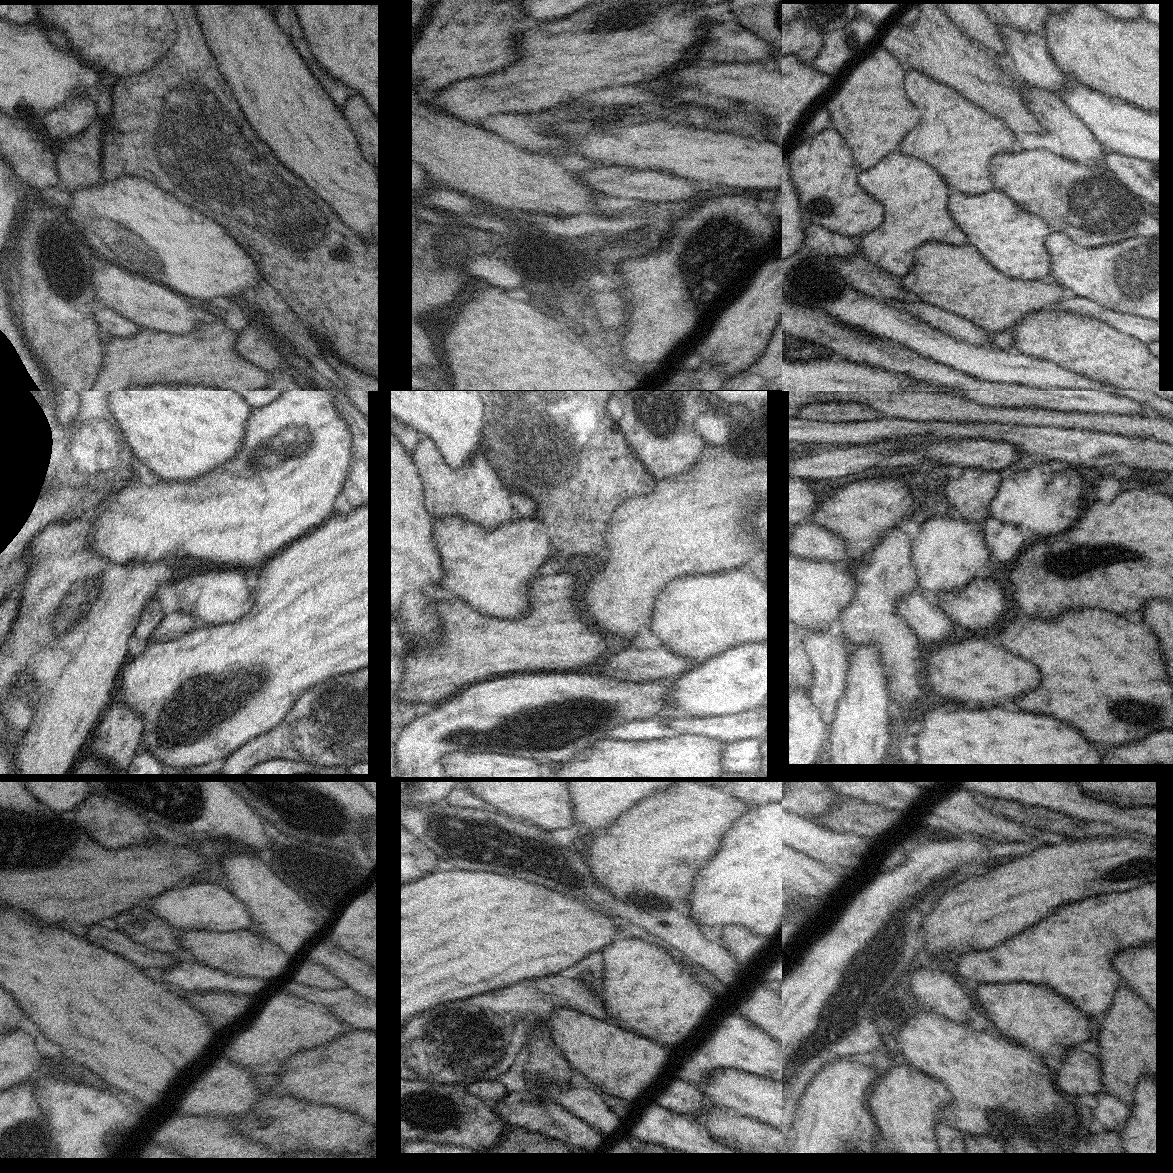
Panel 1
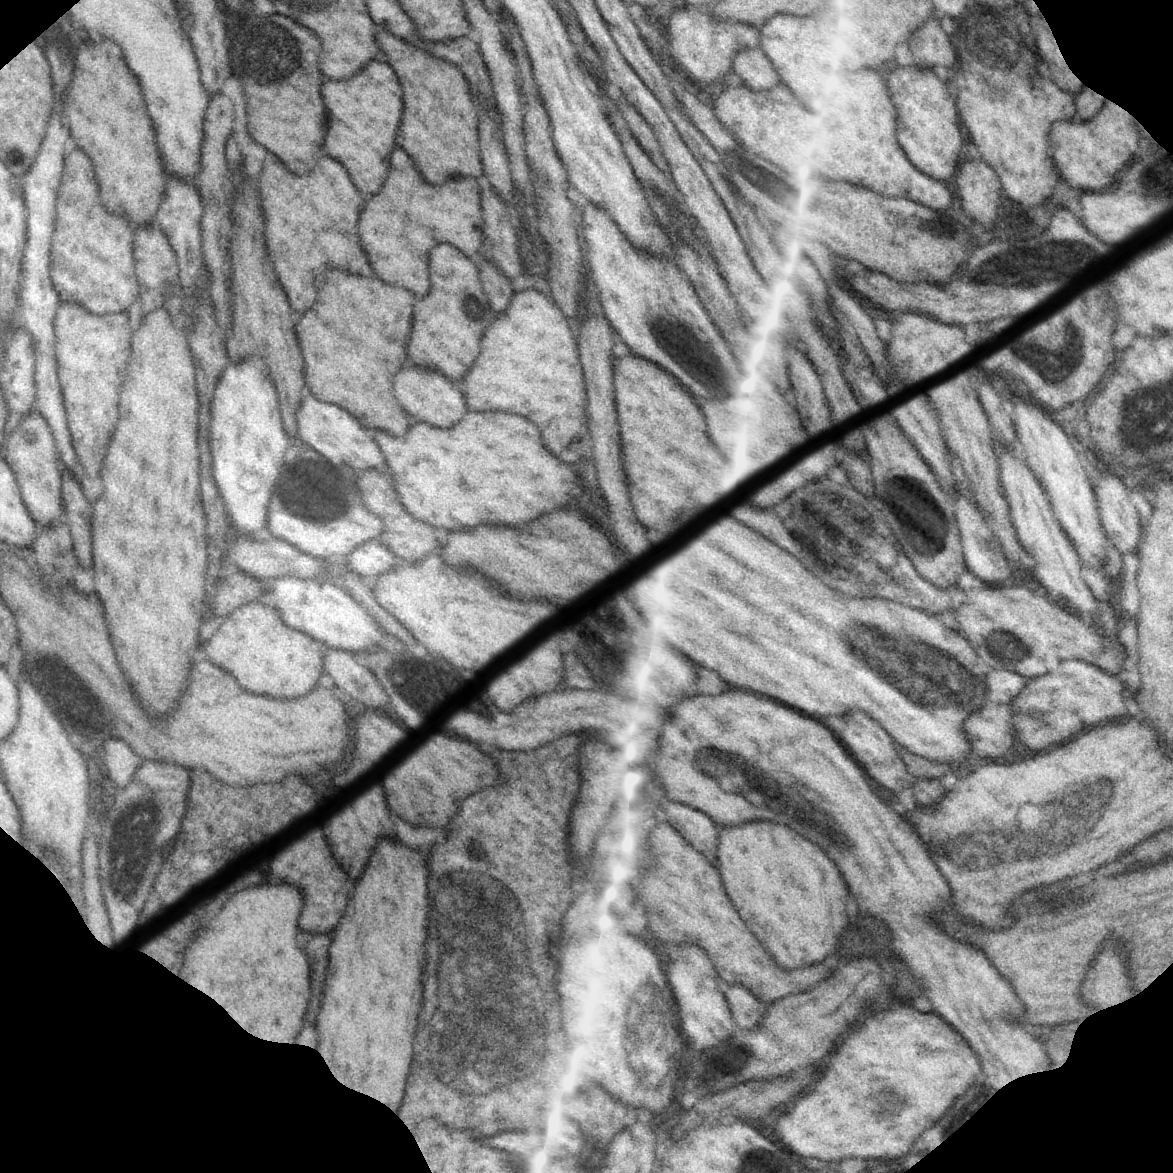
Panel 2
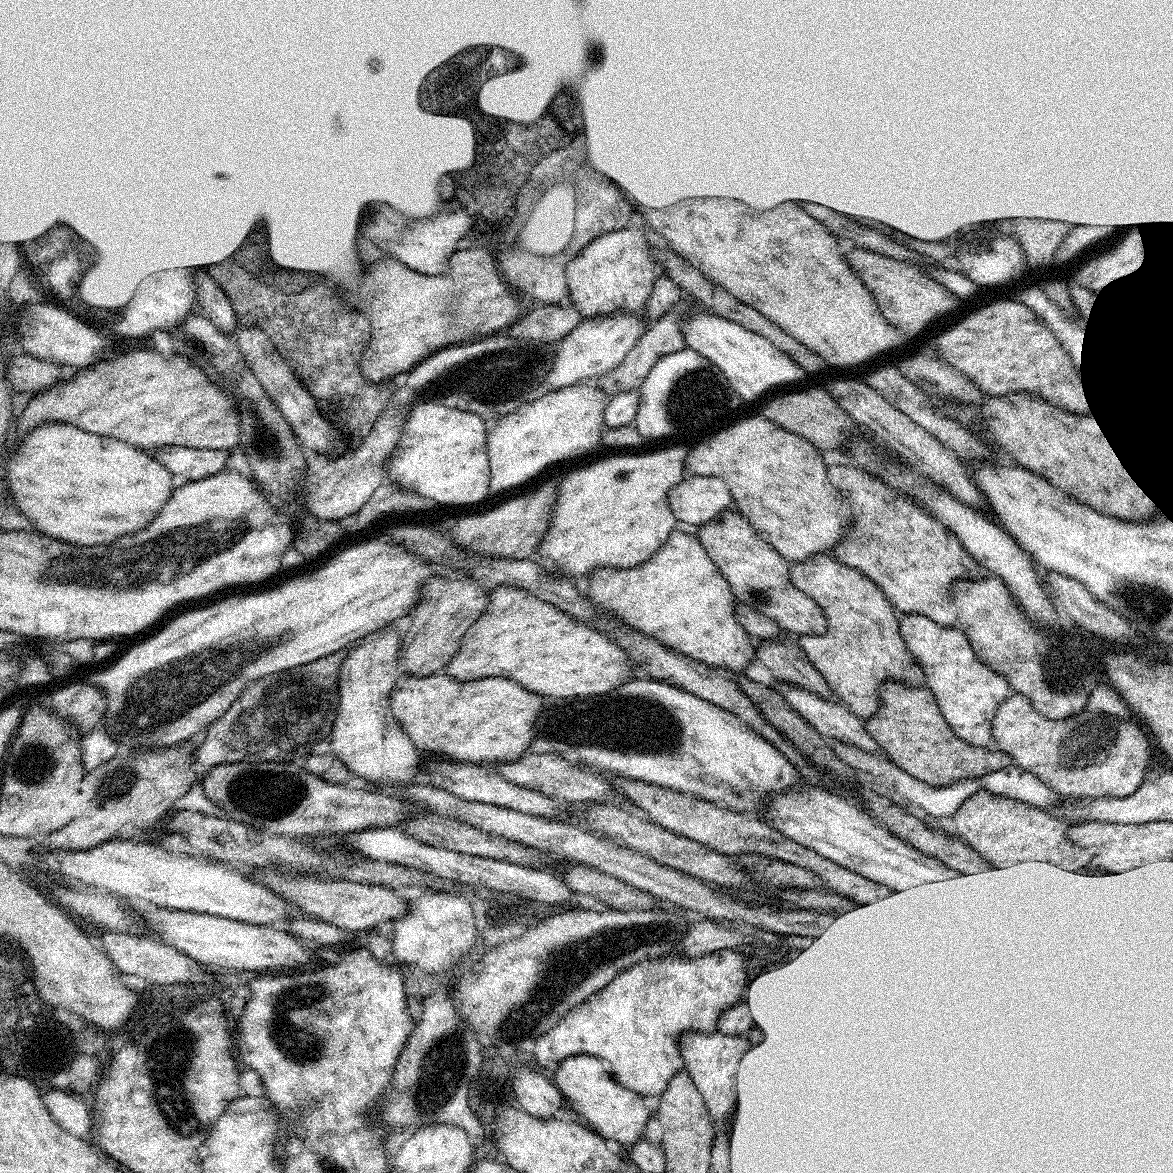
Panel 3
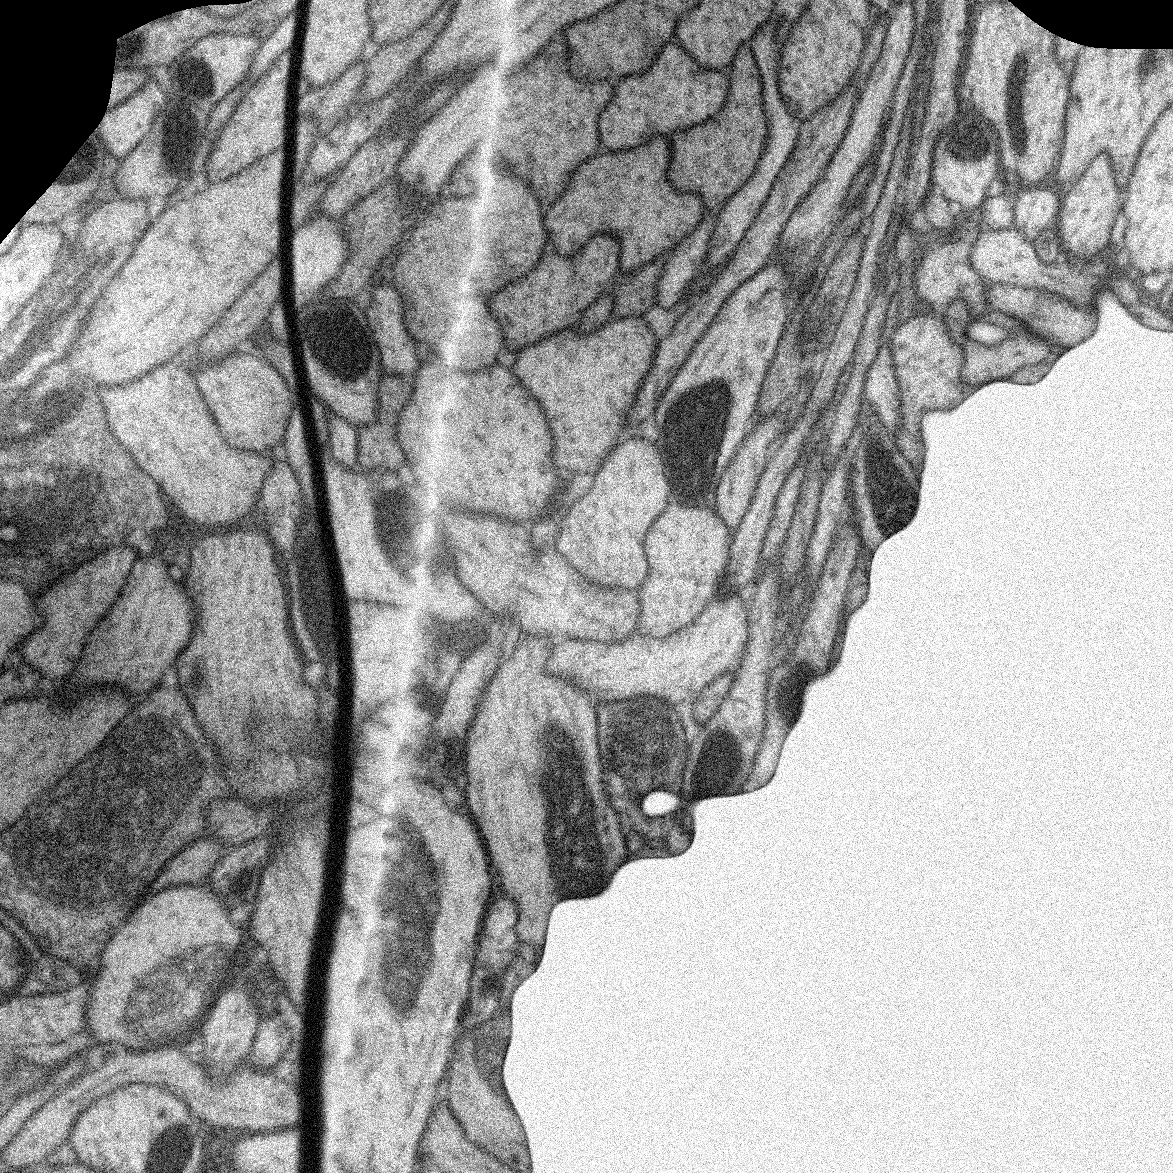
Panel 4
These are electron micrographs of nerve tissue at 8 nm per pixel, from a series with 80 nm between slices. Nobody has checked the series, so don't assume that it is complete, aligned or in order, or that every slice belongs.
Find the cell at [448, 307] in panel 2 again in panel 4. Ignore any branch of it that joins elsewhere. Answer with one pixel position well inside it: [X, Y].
[551, 299]

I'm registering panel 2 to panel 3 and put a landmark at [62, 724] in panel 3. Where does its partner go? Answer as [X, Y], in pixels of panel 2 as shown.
[995, 730]

